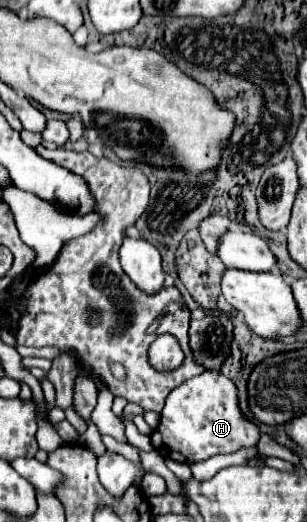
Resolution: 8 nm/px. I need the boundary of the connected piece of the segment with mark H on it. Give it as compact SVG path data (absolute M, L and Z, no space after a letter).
M205 371L181 387L175 387L161 411L159 427L151 433L151 443L159 455L177 455L181 463L197 463L209 455L235 453L241 447L255 447L259 429L239 411L233 381L217 371Z

